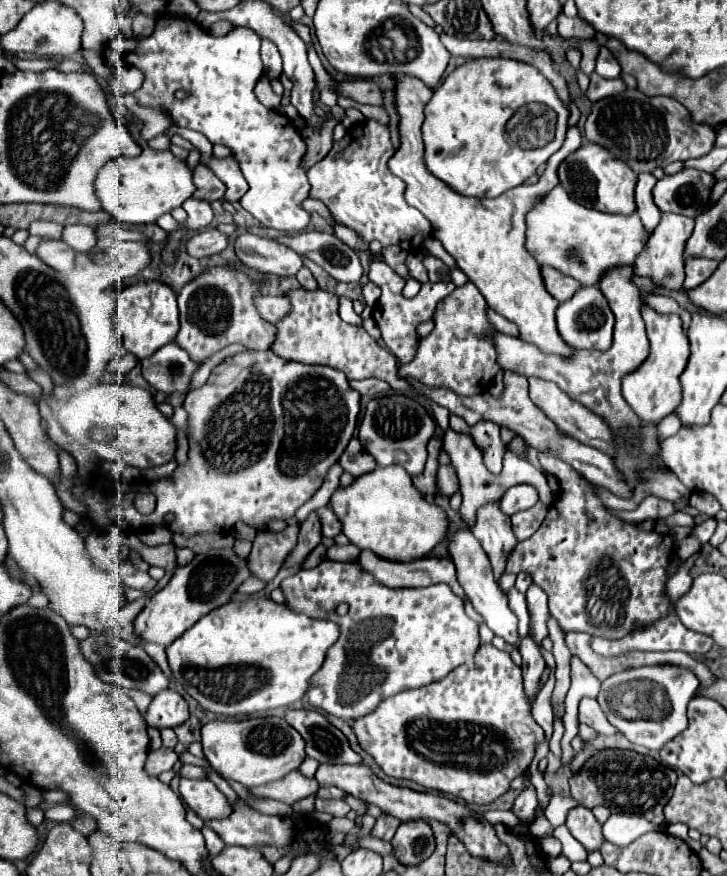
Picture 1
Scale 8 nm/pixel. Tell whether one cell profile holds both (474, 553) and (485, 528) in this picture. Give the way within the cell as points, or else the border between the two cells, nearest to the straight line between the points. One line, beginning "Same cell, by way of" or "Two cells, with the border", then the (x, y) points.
Two cells, with the border (471, 530), (472, 534), (475, 534), (475, 537), (484, 547), (490, 559), (493, 577), (496, 584), (499, 585)

